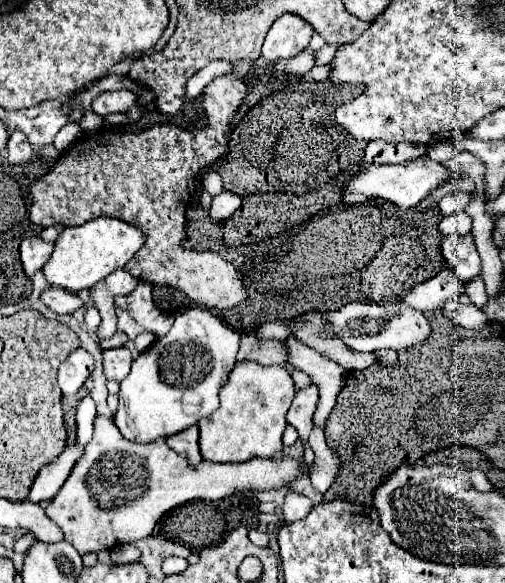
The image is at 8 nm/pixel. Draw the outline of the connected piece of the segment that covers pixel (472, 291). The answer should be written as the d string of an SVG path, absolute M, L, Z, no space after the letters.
M476 280L476 284L468 284L466 294L468 294L470 300L476 302L478 306L484 306L482 302L488 300L488 296L486 296L486 292L484 292L484 282L482 282L482 280Z

